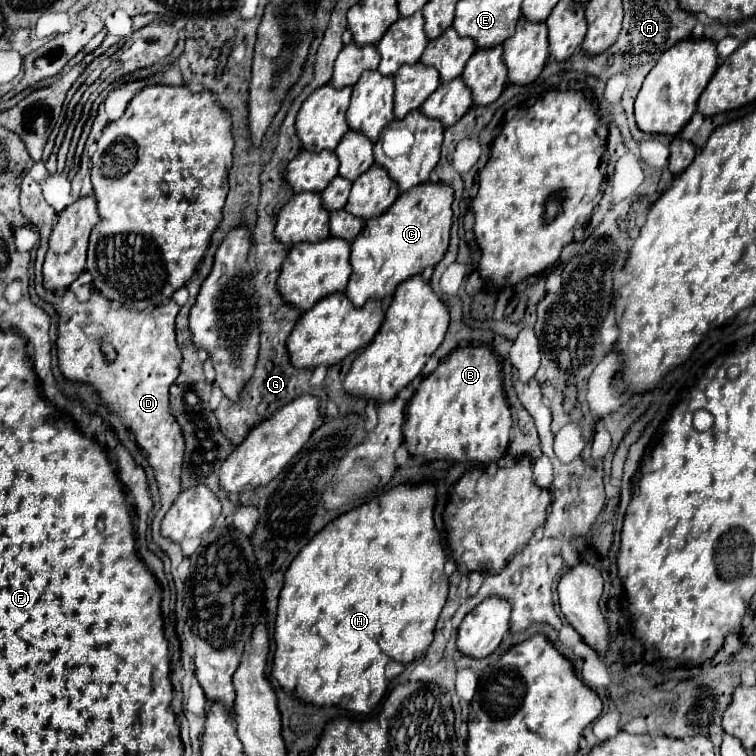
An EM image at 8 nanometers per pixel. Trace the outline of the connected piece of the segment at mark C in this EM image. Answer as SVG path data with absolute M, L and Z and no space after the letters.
M423 183L401 193L387 213L363 225L363 231L351 243L353 273L345 289L345 295L355 307L363 307L369 299L383 301L393 297L399 283L423 273L427 267L435 267L443 259L449 245L451 203L453 195L447 187L441 183Z

